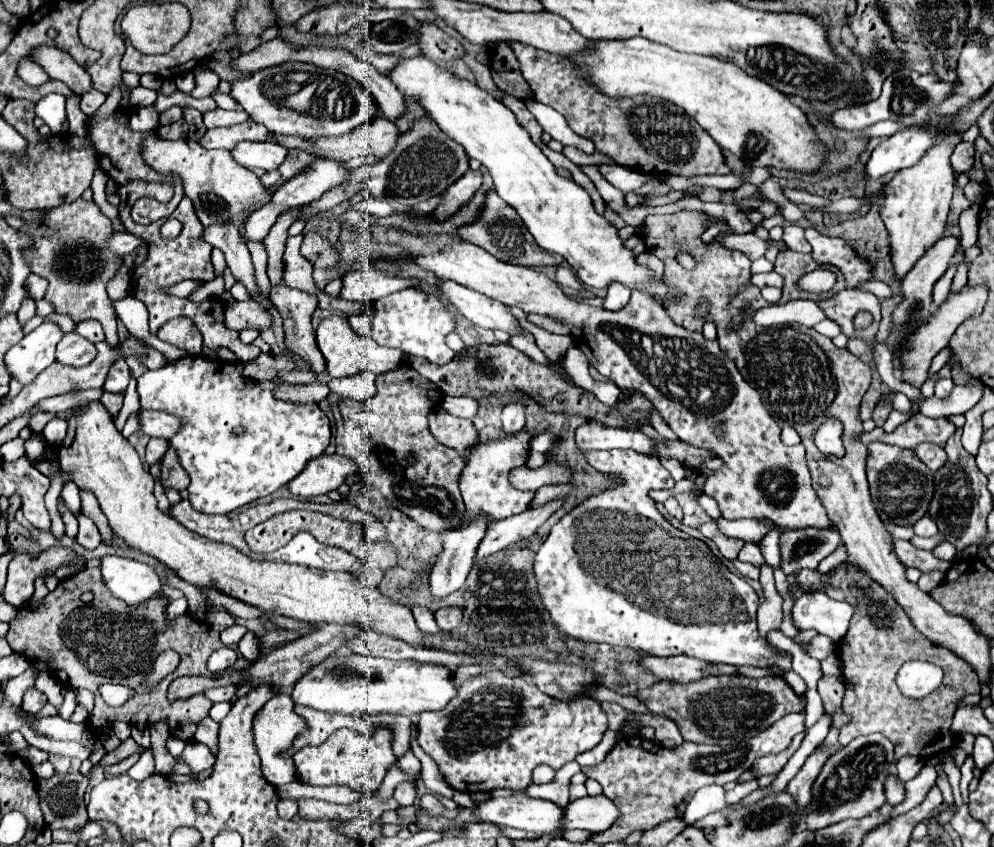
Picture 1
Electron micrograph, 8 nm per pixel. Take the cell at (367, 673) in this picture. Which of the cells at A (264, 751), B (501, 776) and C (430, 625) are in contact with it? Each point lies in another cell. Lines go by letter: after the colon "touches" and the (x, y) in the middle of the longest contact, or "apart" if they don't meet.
A: touches (291, 697)
B: touches (448, 702)
C: apart

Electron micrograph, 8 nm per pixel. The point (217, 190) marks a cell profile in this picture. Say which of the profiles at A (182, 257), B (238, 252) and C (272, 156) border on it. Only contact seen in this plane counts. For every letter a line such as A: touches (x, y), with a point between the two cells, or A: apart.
A: touches (194, 210)
B: touches (220, 223)
C: touches (238, 162)

